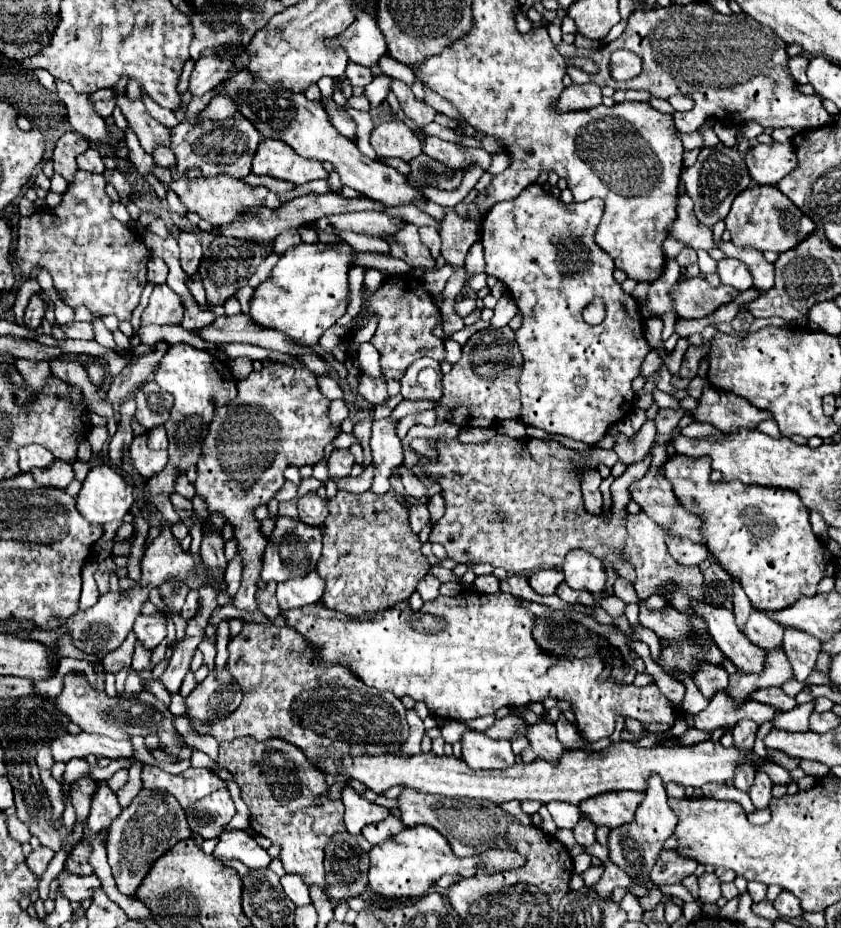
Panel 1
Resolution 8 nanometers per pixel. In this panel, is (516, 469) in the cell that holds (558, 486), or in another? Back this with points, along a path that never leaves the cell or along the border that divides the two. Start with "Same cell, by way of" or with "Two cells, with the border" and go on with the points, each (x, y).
Same cell, by way of (536, 483)

